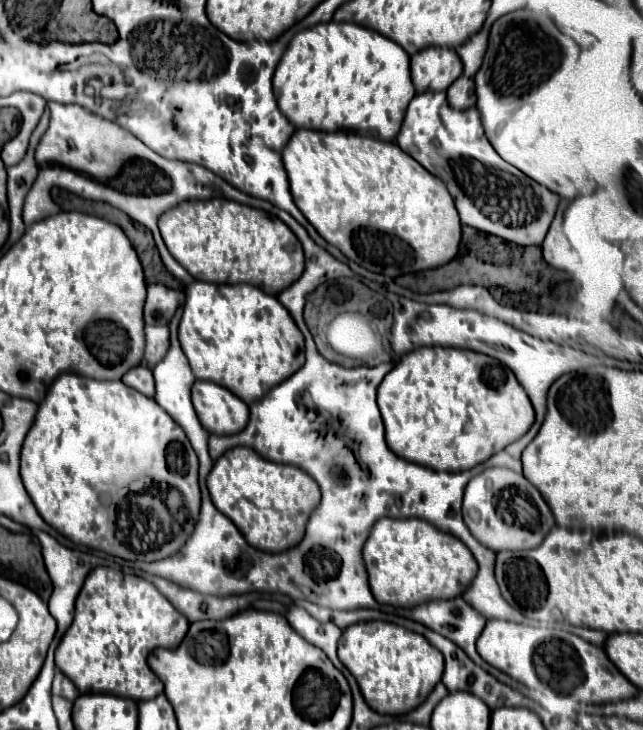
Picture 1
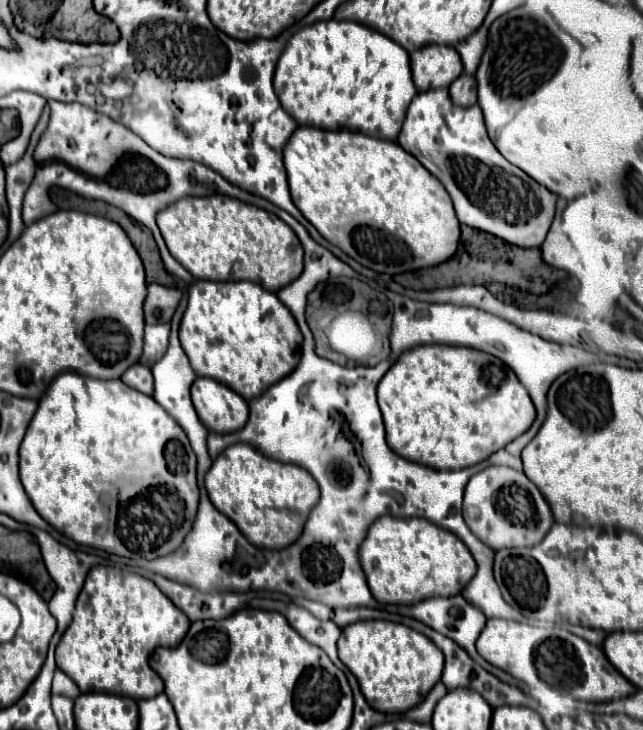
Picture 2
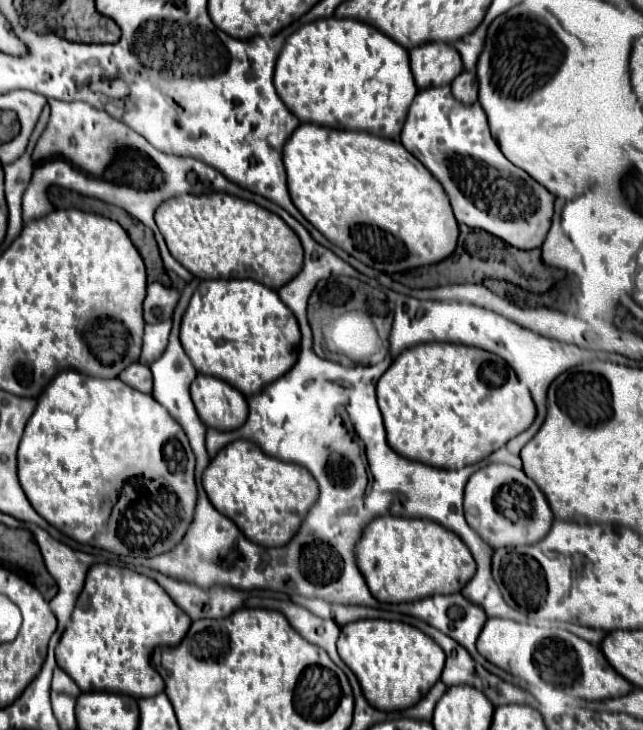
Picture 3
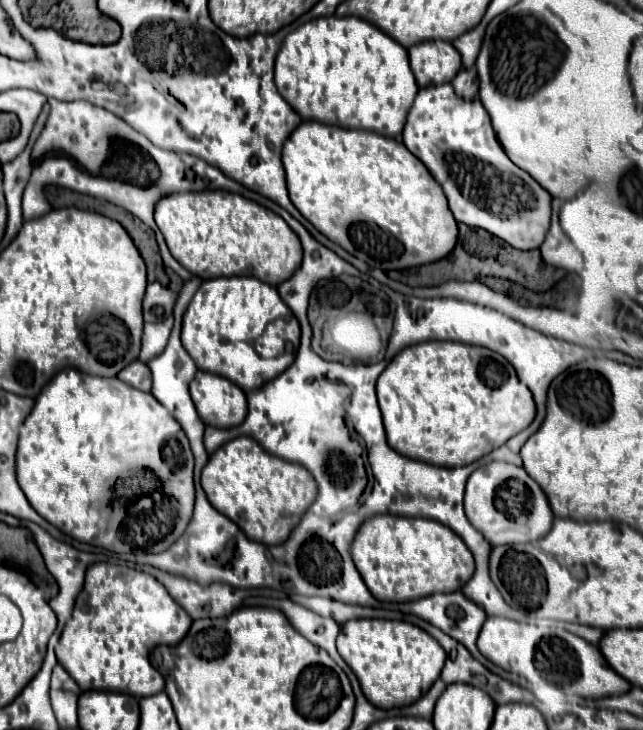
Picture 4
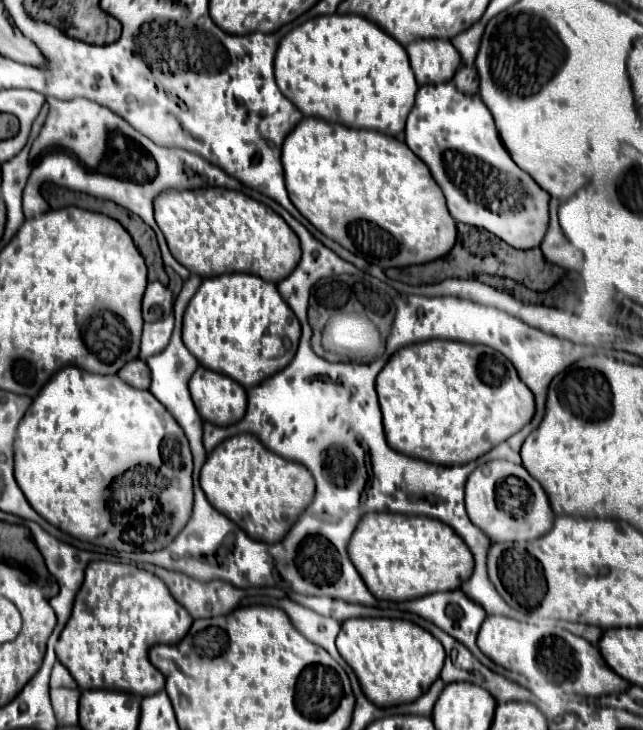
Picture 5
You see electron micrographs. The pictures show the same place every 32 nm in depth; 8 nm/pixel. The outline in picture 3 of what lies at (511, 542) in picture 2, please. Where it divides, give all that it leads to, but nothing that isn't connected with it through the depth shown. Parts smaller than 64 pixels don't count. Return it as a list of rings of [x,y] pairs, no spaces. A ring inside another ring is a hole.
[[[490,464],[470,476],[464,492],[464,516],[468,526],[474,532],[480,532],[480,538],[494,550],[540,542],[554,522],[552,510],[540,488],[524,474],[524,470],[508,464]]]

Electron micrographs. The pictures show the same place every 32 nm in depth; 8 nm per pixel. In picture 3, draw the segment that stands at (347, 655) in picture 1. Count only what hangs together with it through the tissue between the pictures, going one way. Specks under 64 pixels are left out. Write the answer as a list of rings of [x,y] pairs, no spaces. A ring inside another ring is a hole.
[[[356,620],[342,628],[338,638],[342,662],[356,674],[368,704],[378,710],[406,710],[420,702],[440,680],[444,668],[442,648],[424,632],[388,620]]]

